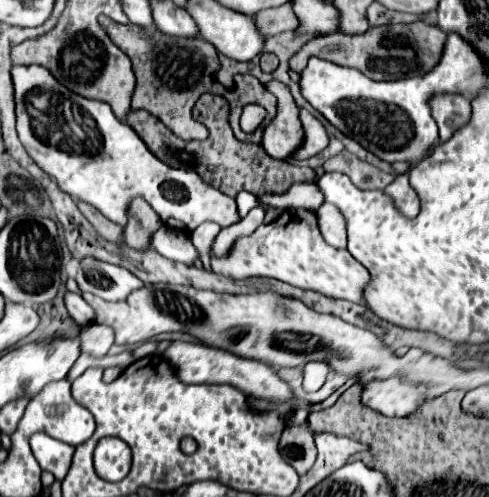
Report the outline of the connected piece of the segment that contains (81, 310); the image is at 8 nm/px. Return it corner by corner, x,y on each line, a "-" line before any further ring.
66,293
64,301
66,301
66,307
68,307
68,313
80,325
88,325
88,323
94,323
96,321
96,317
92,313
92,307
82,299
82,295
78,295
78,293

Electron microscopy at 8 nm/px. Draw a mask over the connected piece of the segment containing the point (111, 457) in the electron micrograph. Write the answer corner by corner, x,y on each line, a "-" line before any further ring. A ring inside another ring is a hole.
104,437
95,447
93,462
100,477
108,481
122,481
131,468
131,449
119,438

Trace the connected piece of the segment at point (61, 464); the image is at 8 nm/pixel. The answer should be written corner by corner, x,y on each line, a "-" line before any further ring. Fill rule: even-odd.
34,433
30,437
30,447
40,463
42,471
50,471
58,481
62,481
70,469
74,447
48,437
46,433

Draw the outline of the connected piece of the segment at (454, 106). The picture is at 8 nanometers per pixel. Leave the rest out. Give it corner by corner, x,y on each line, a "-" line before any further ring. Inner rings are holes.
462,95
436,97
436,105
432,105
432,115
440,129
440,141
448,141
452,133
470,119
470,101

